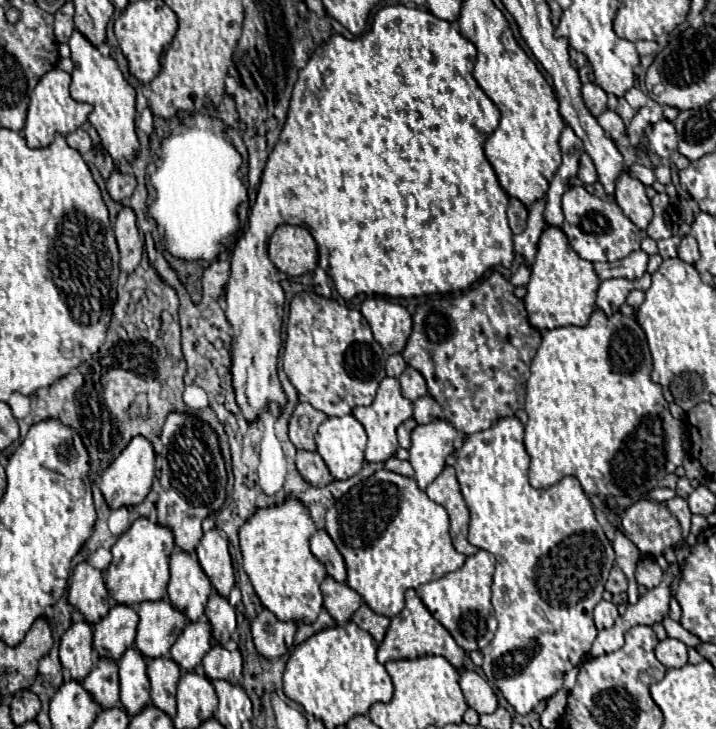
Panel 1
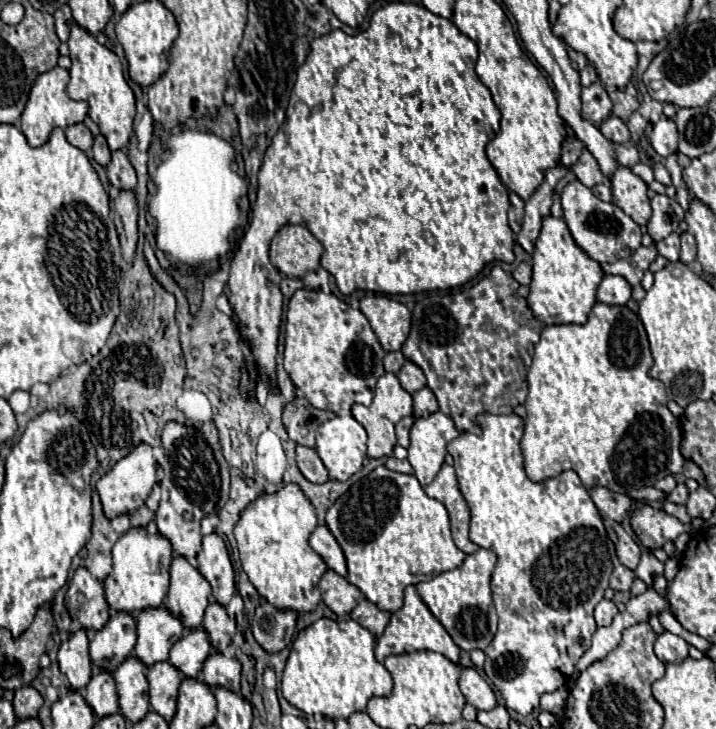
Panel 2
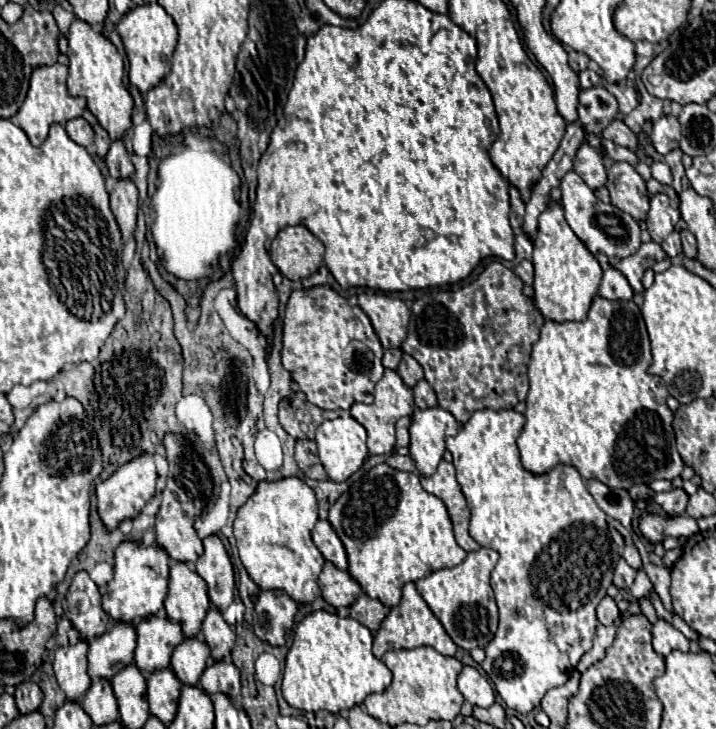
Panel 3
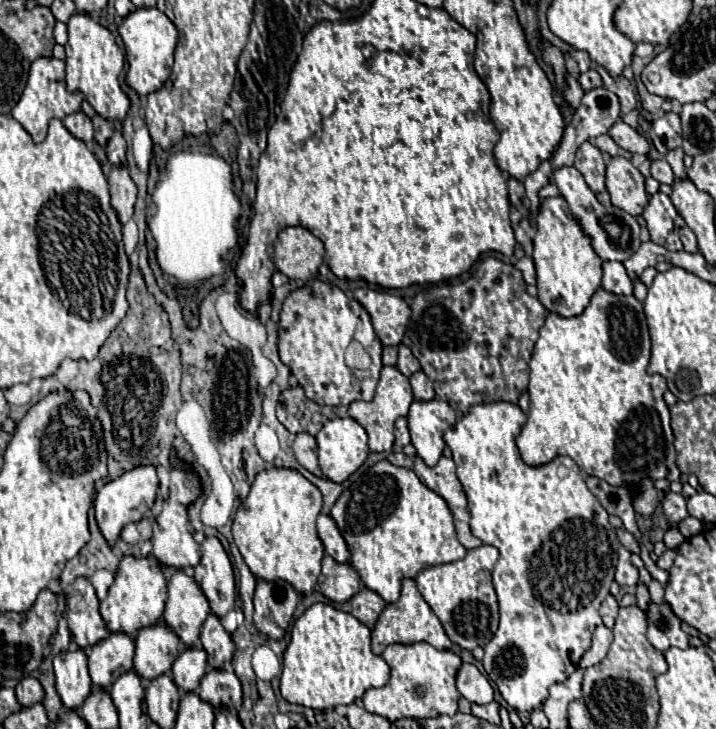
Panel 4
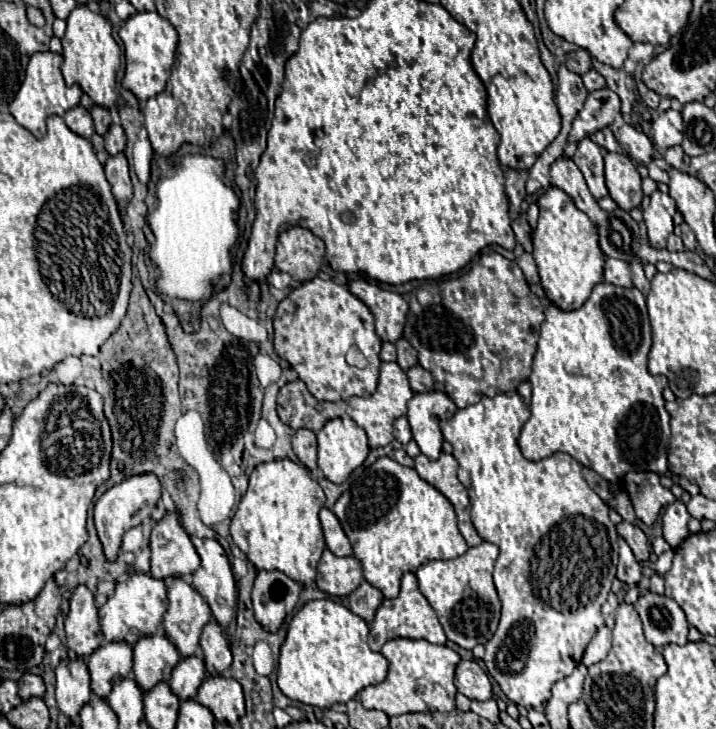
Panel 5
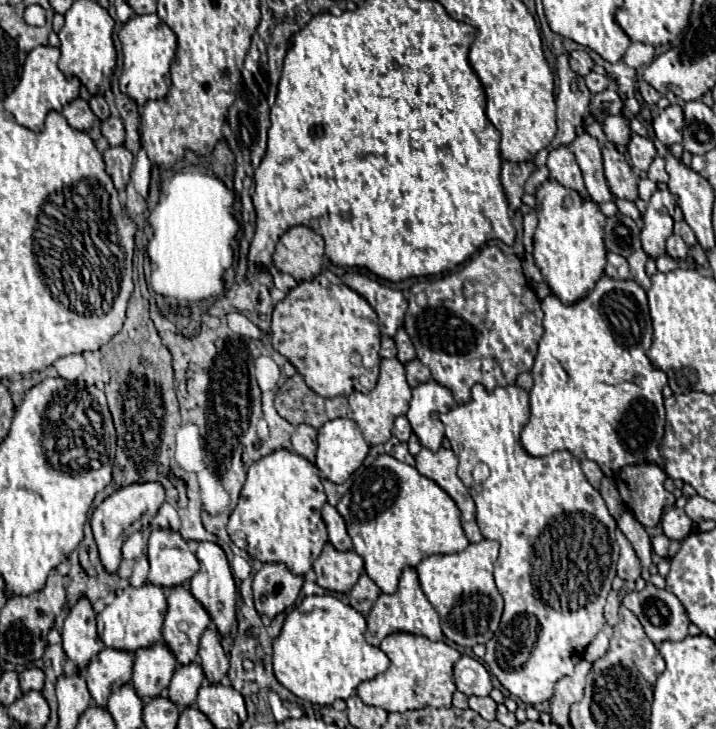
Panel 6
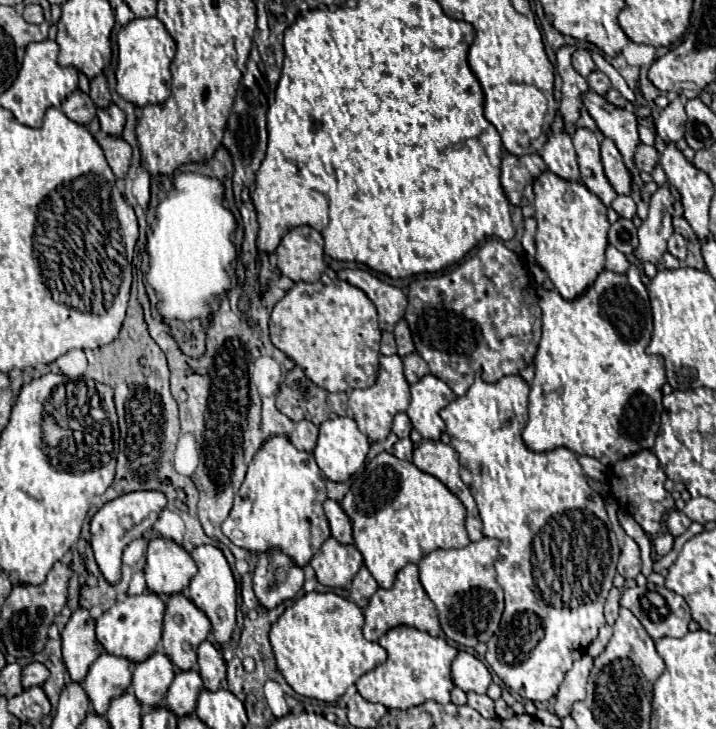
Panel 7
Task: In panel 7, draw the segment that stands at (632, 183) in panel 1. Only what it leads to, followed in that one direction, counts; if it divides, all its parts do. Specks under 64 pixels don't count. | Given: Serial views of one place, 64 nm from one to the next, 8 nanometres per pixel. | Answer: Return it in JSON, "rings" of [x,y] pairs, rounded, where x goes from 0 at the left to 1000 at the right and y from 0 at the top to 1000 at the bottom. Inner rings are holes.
{"rings":[[[849,189],[841,192],[838,198],[838,211],[841,211],[841,225],[844,225],[844,236],[846,236],[846,244],[852,247],[855,258],[863,263],[863,266],[883,266],[883,258],[880,258],[880,236],[869,219],[869,211],[863,209],[860,198]]]}

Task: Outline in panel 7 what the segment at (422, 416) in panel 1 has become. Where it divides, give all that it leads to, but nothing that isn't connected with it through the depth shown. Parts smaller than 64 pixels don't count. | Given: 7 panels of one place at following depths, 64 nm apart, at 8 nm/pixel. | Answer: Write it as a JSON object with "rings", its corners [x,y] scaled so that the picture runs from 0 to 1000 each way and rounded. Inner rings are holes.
{"rings":[[[575,483],[573,488],[564,488],[564,516],[573,527],[587,521],[592,513],[598,513],[598,499],[584,488],[584,483]]]}

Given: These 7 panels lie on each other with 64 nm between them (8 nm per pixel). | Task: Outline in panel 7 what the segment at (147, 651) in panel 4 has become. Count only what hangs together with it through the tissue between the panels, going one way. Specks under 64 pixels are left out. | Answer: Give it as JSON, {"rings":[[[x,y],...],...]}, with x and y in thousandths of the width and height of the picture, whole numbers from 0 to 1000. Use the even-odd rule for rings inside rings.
{"rings":[[[218,894],[184,919],[184,947],[196,966],[221,971],[229,963],[235,941],[243,933],[243,911],[229,897]]]}

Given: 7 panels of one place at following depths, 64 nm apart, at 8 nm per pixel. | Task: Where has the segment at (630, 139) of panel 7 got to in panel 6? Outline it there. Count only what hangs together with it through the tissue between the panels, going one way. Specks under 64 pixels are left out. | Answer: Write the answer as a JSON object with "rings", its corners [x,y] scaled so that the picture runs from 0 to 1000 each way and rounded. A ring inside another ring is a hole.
{"rings":[[[846,156],[838,165],[838,170],[841,170],[844,184],[849,187],[849,192],[858,195],[866,209],[874,209],[874,192],[880,192],[880,181],[883,181],[880,162],[872,159],[872,156],[863,156],[863,159]]]}

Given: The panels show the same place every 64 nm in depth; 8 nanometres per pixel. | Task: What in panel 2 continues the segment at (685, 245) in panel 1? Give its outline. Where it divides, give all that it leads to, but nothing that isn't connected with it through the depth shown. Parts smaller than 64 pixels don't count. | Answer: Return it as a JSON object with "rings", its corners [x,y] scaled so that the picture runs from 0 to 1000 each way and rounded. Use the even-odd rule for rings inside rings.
{"rings":[[[953,318],[953,343],[950,343],[950,357],[955,362],[966,362],[972,357],[972,329],[964,318]]]}

